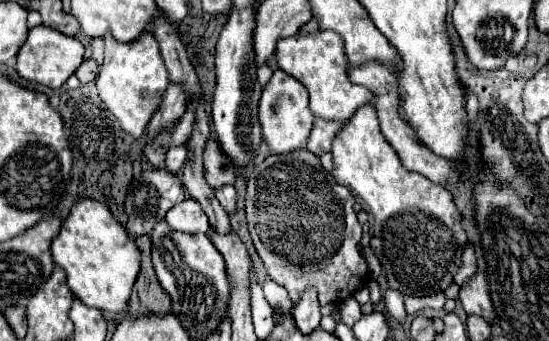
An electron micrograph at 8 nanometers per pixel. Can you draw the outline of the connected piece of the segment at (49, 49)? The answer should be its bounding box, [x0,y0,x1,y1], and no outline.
[17,25,85,89]

